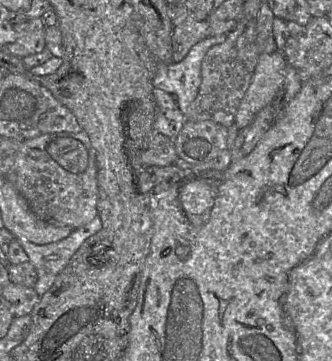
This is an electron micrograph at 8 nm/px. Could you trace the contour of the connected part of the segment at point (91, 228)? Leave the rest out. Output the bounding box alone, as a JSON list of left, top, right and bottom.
[17,216,101,297]

